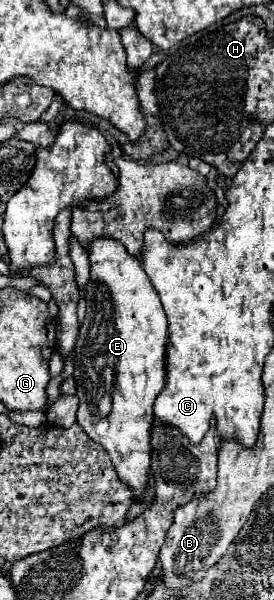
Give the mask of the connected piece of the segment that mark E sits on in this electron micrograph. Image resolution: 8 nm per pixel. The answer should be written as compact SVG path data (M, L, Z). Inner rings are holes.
M108 237L94 239L90 245L90 281L86 283L86 305L86 319L76 341L74 381L76 395L80 399L78 425L88 433L90 439L106 449L116 475L132 489L134 501L142 501L150 473L150 431L154 421L154 401L160 395L160 389L164 389L166 381L166 315L152 283L144 273L142 261L138 257L132 257L124 249L124 245ZM104 395L112 397L112 409L108 415L102 415L98 411L98 403Z

